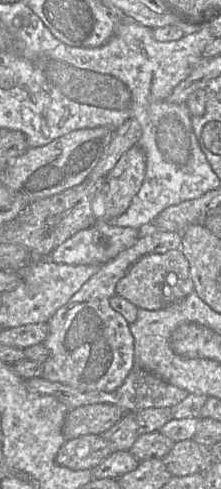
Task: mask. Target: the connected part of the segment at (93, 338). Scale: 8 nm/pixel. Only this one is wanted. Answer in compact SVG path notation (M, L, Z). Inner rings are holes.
M146 229L136 244L121 252L100 269L60 307L49 320L48 336L43 344L50 351L42 378L60 382L80 391L117 389L126 379L134 362L134 338L126 319L113 310L110 299L116 295L117 283L139 260L147 255L164 254L181 247L182 233Z

